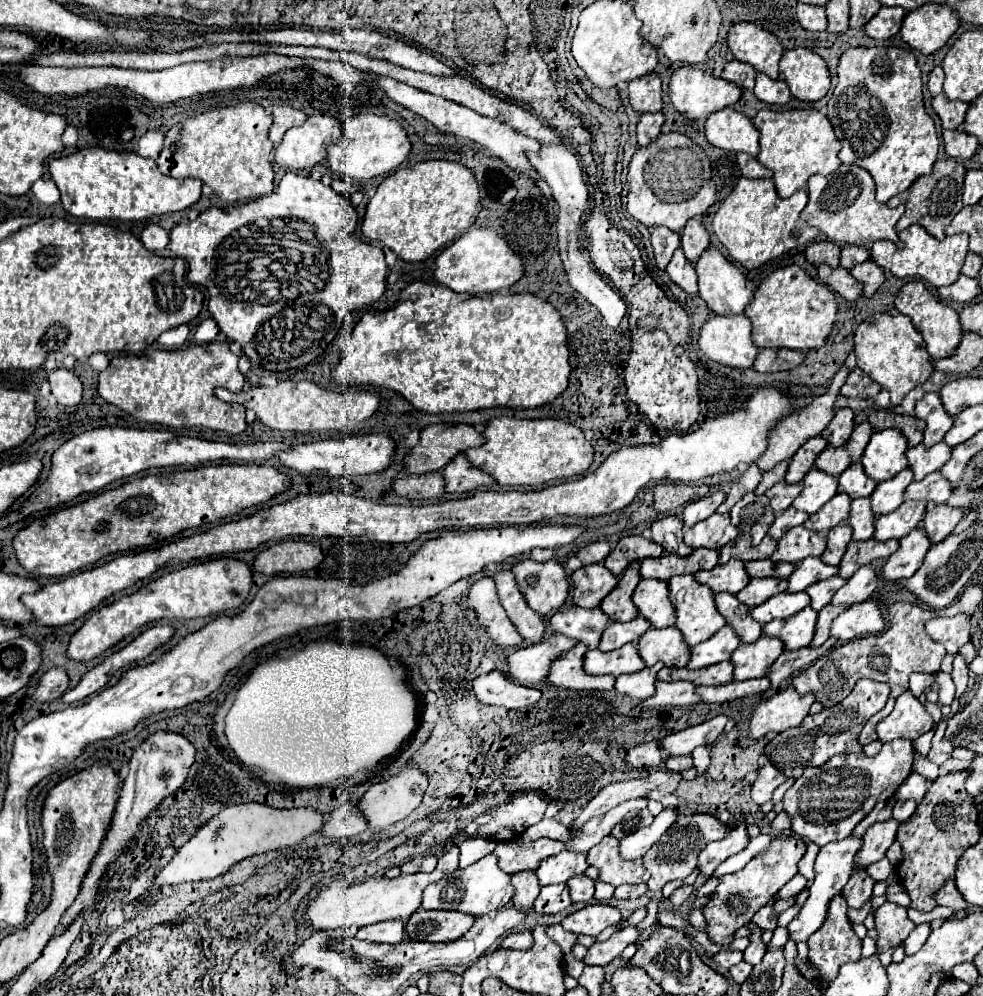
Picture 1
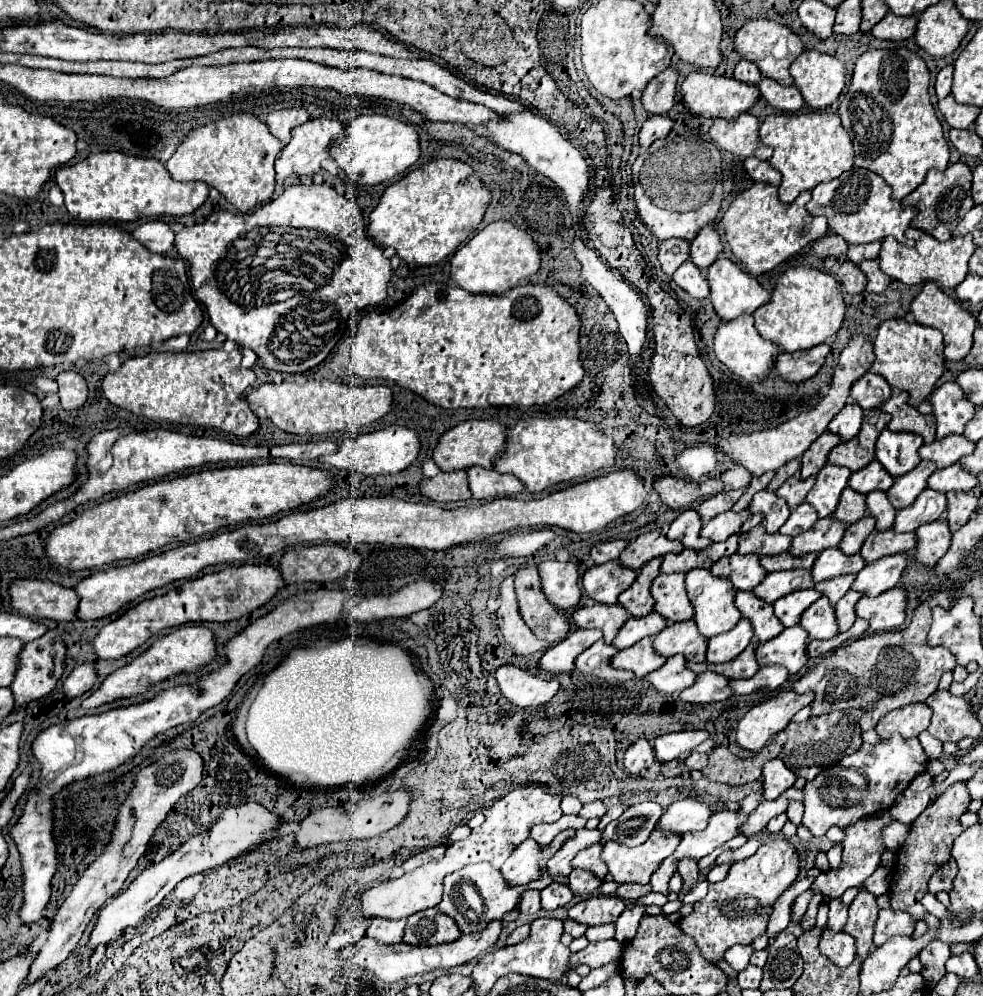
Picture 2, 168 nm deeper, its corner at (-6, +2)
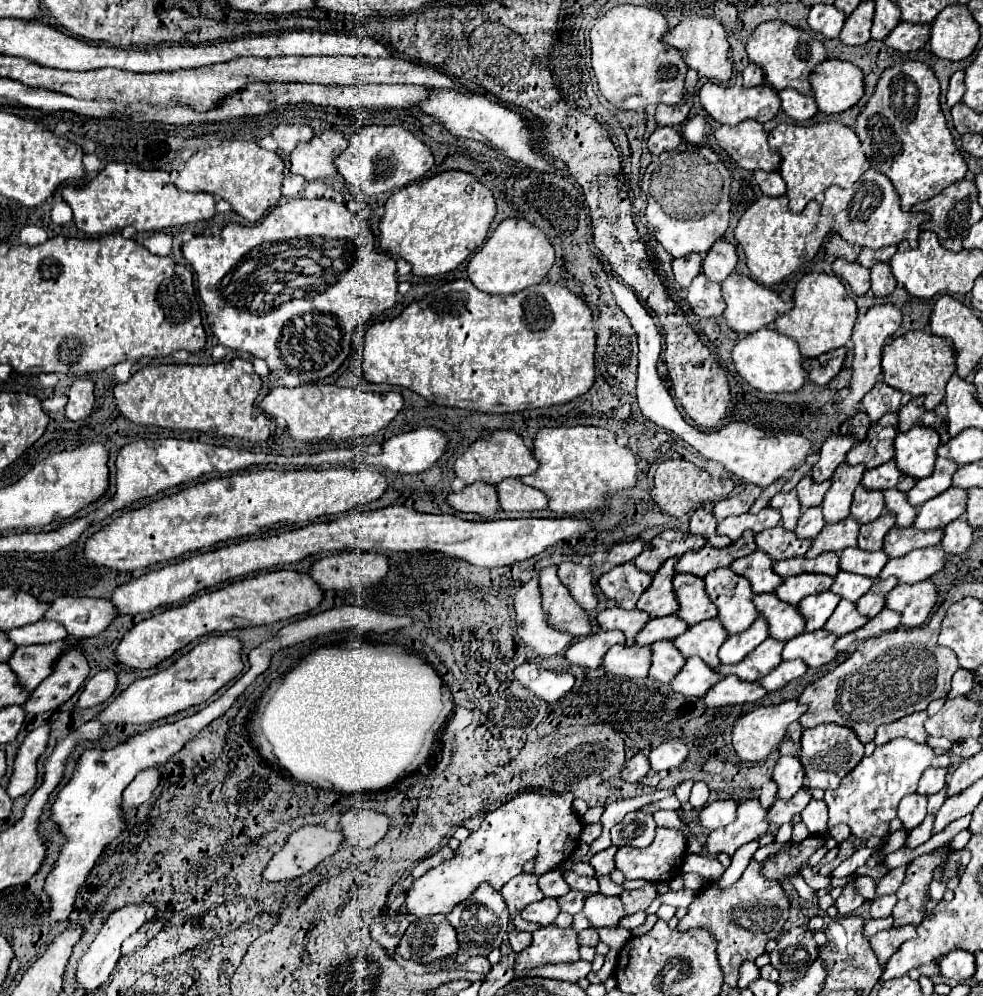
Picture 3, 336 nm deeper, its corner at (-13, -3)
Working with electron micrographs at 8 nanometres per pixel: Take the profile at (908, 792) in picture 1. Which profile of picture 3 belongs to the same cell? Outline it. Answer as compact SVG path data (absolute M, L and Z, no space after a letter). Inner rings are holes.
M927 769L925 777L921 777L917 793L919 795L933 795L945 787L947 769Z

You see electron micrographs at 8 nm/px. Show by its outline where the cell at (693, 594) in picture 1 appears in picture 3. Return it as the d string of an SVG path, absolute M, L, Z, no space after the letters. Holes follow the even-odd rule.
M727 567L715 569L703 577L705 591L717 607L717 619L729 635L737 635L751 627L759 617L753 605L751 583L729 571Z

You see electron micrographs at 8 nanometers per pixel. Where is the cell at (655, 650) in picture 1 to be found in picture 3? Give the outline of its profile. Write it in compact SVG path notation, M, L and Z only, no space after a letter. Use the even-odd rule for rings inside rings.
M709 619L689 627L687 633L673 639L673 647L679 649L685 659L691 655L697 655L709 667L717 667L719 665L717 651L725 639L727 639L727 633L721 629L721 623L717 619Z

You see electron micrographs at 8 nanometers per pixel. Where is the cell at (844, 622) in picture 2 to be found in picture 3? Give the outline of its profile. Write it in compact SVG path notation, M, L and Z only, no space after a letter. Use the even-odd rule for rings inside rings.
M893 577L885 579L885 581L877 581L859 601L857 601L857 611L867 617L873 619L885 605L885 595L897 585L897 581L893 581Z

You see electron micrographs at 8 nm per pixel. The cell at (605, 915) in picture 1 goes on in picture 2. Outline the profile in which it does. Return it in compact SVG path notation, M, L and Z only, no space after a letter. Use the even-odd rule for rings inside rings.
M592 896L568 910L568 916L586 926L600 926L616 922L616 918L626 910L626 904L618 896Z

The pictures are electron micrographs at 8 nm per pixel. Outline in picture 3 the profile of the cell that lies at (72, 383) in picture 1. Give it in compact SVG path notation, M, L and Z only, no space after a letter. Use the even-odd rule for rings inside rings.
M77 379L69 387L69 403L67 403L67 417L71 421L87 419L93 409L95 397L93 397L93 383L87 379Z

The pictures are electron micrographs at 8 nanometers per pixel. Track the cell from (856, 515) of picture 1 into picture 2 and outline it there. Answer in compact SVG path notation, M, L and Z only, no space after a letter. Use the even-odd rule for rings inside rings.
M870 492L866 496L866 504L868 504L868 514L876 518L876 530L892 528L898 510L888 502L886 492Z

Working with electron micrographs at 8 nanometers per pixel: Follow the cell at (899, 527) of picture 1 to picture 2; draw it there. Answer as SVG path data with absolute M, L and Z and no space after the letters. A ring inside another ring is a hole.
M926 488L910 506L902 508L896 514L896 522L894 522L892 530L914 532L920 524L934 522L934 520L942 518L944 510L946 510L946 494Z

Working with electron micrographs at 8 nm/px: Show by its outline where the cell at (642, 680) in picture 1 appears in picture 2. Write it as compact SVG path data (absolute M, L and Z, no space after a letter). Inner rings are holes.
M676 654L672 658L668 658L668 662L662 668L648 674L644 680L652 682L652 686L660 692L674 694L674 692L682 692L684 688L694 684L696 674L690 668L686 668L686 658Z

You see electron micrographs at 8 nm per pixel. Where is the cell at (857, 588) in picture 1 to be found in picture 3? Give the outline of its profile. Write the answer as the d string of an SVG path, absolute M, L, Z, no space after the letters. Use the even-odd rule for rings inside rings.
M925 547L913 553L907 553L899 559L889 559L889 563L879 573L879 581L885 581L887 577L895 577L899 583L919 583L929 579L933 573L937 573L947 555L939 547Z

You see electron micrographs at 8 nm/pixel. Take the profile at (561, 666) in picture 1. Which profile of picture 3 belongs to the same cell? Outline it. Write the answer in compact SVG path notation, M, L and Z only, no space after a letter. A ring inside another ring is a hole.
M613 645L605 657L601 667L613 675L637 679L637 677L647 677L649 669L649 647L641 645Z

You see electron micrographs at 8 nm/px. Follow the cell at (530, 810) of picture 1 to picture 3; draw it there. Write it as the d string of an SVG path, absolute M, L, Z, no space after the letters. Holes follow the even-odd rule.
M525 791L487 813L481 827L461 841L453 859L433 867L413 881L413 887L405 895L405 913L415 917L435 913L445 915L457 901L465 901L481 881L489 881L495 889L501 889L509 879L523 873L523 863L531 857L537 857L535 873L539 875L565 861L579 847L581 833L581 823L571 809L571 801L573 793L541 795Z

